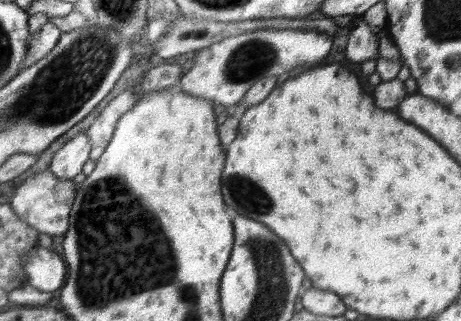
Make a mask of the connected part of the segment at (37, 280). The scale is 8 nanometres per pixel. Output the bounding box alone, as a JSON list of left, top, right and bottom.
[23,247,67,293]

